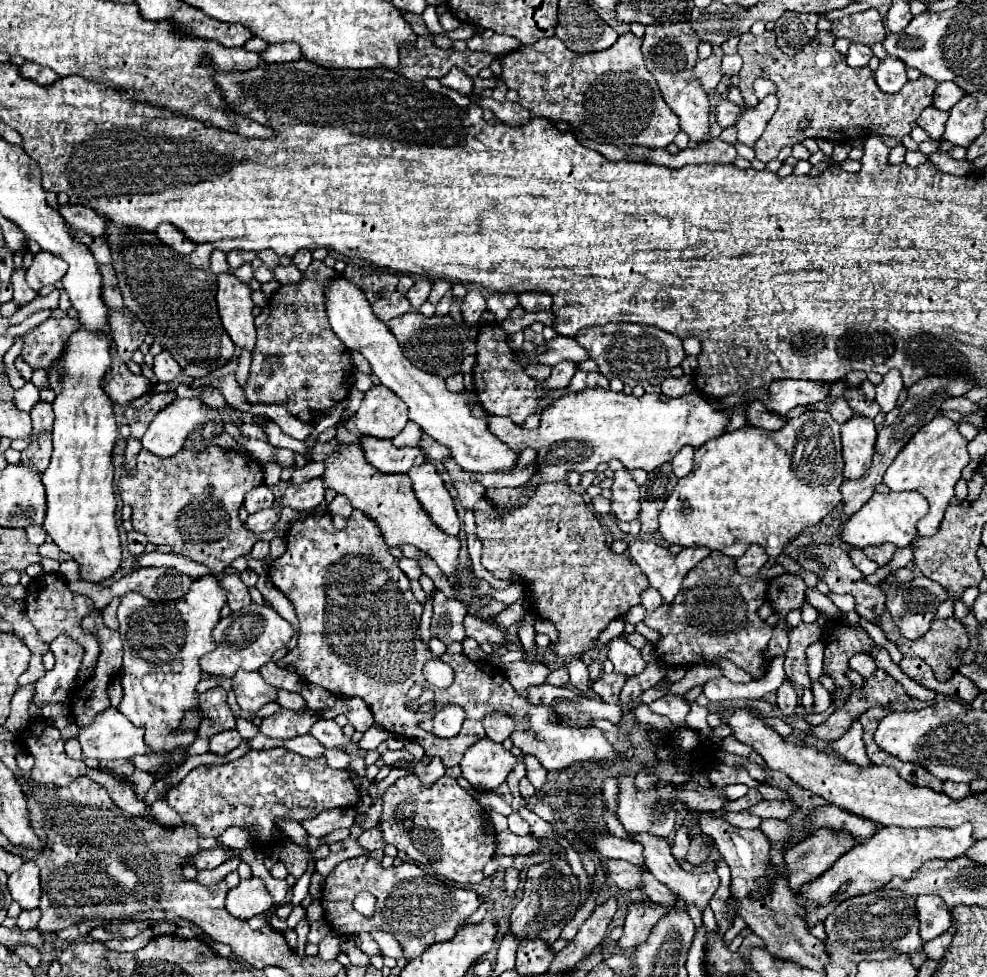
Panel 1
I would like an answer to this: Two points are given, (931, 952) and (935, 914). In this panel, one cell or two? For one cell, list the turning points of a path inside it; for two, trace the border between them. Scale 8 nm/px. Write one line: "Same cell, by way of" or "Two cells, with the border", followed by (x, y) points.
Two cells, with the border (923, 943), (929, 942), (930, 940), (936, 939), (937, 937), (943, 935), (943, 933), (950, 927), (951, 917)

